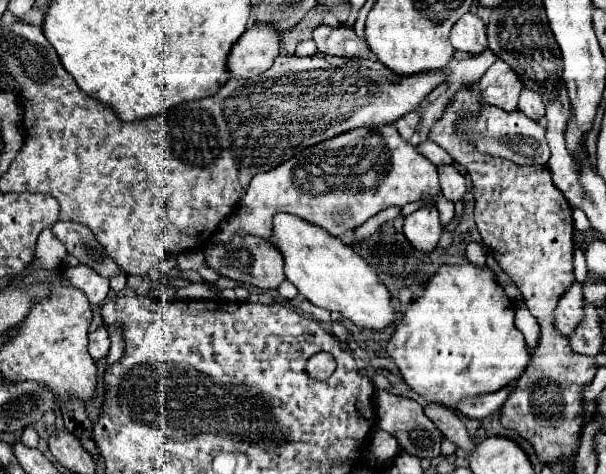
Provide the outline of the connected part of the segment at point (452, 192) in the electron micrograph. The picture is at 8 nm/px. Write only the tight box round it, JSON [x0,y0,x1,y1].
[438,165,466,201]

